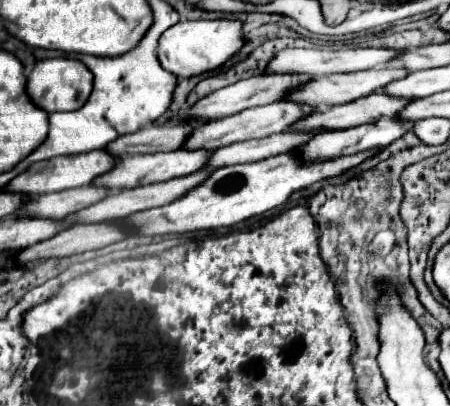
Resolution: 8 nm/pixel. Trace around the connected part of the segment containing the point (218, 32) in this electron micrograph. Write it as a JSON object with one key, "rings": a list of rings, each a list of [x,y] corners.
{"rings":[[[180,21],[174,27],[166,29],[158,39],[158,61],[160,65],[176,75],[176,77],[194,77],[206,71],[212,71],[226,63],[240,47],[244,45],[242,39],[242,23],[240,21]]]}

